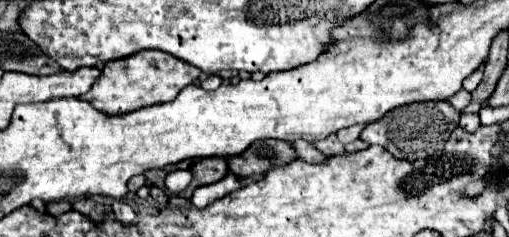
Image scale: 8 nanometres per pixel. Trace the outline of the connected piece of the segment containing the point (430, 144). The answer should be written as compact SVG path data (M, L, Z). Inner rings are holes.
M416 102L410 106L394 108L382 120L368 124L362 130L360 138L366 144L384 146L396 158L416 160L416 158L426 158L426 154L430 154L430 152L442 150L446 140L450 138L452 130L456 128L458 120L460 120L460 112L454 110L448 102Z

